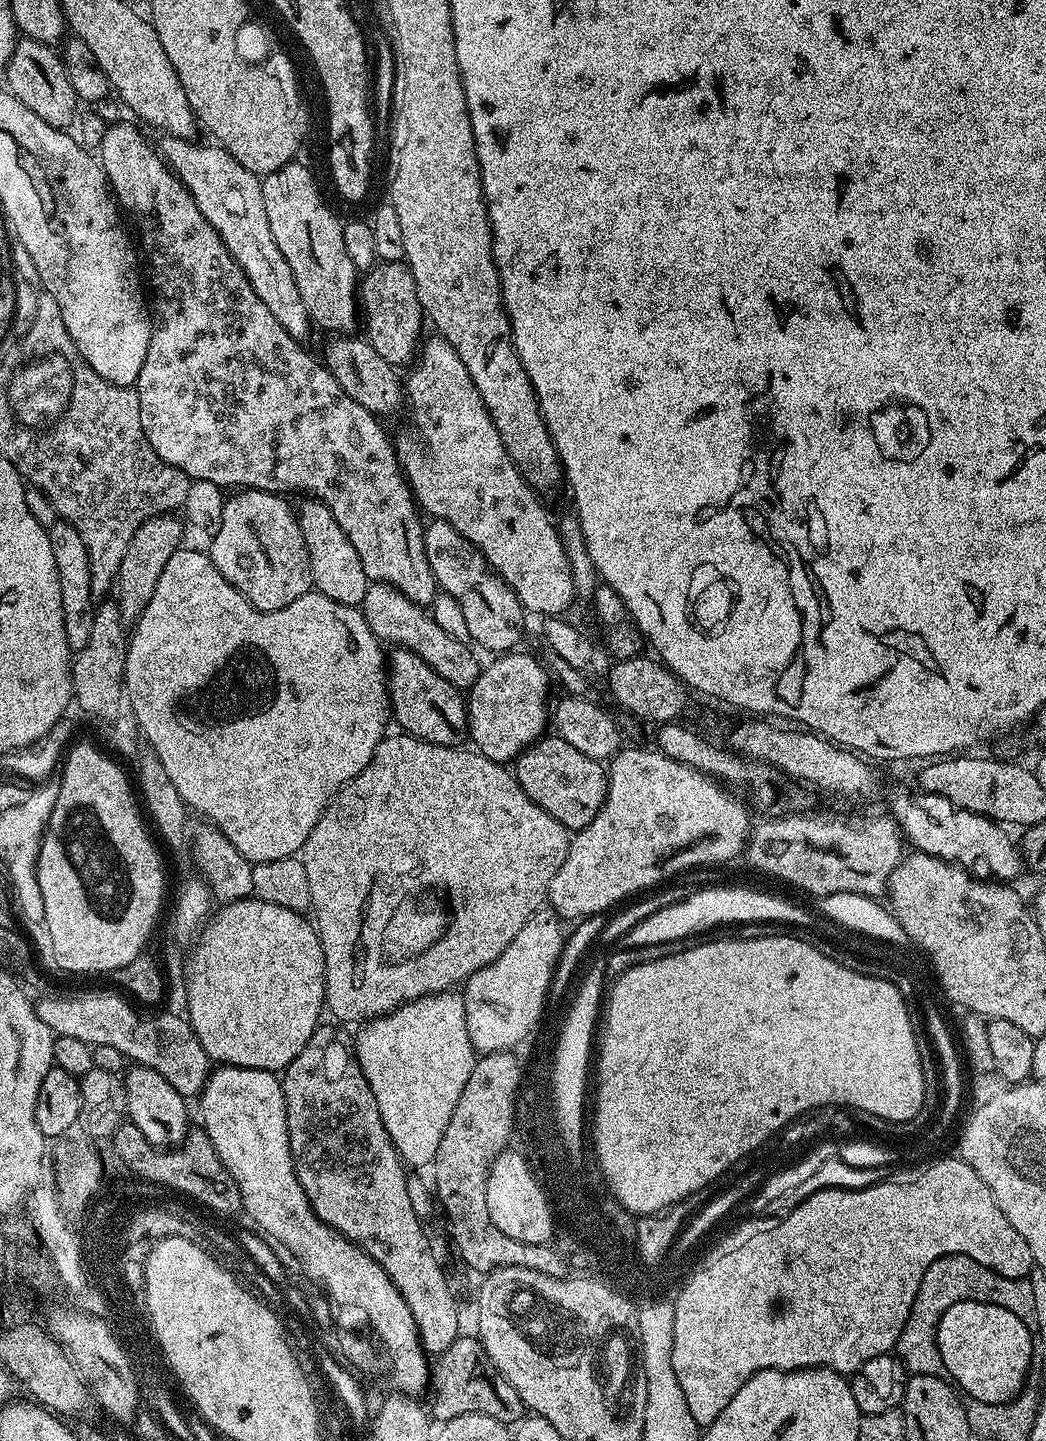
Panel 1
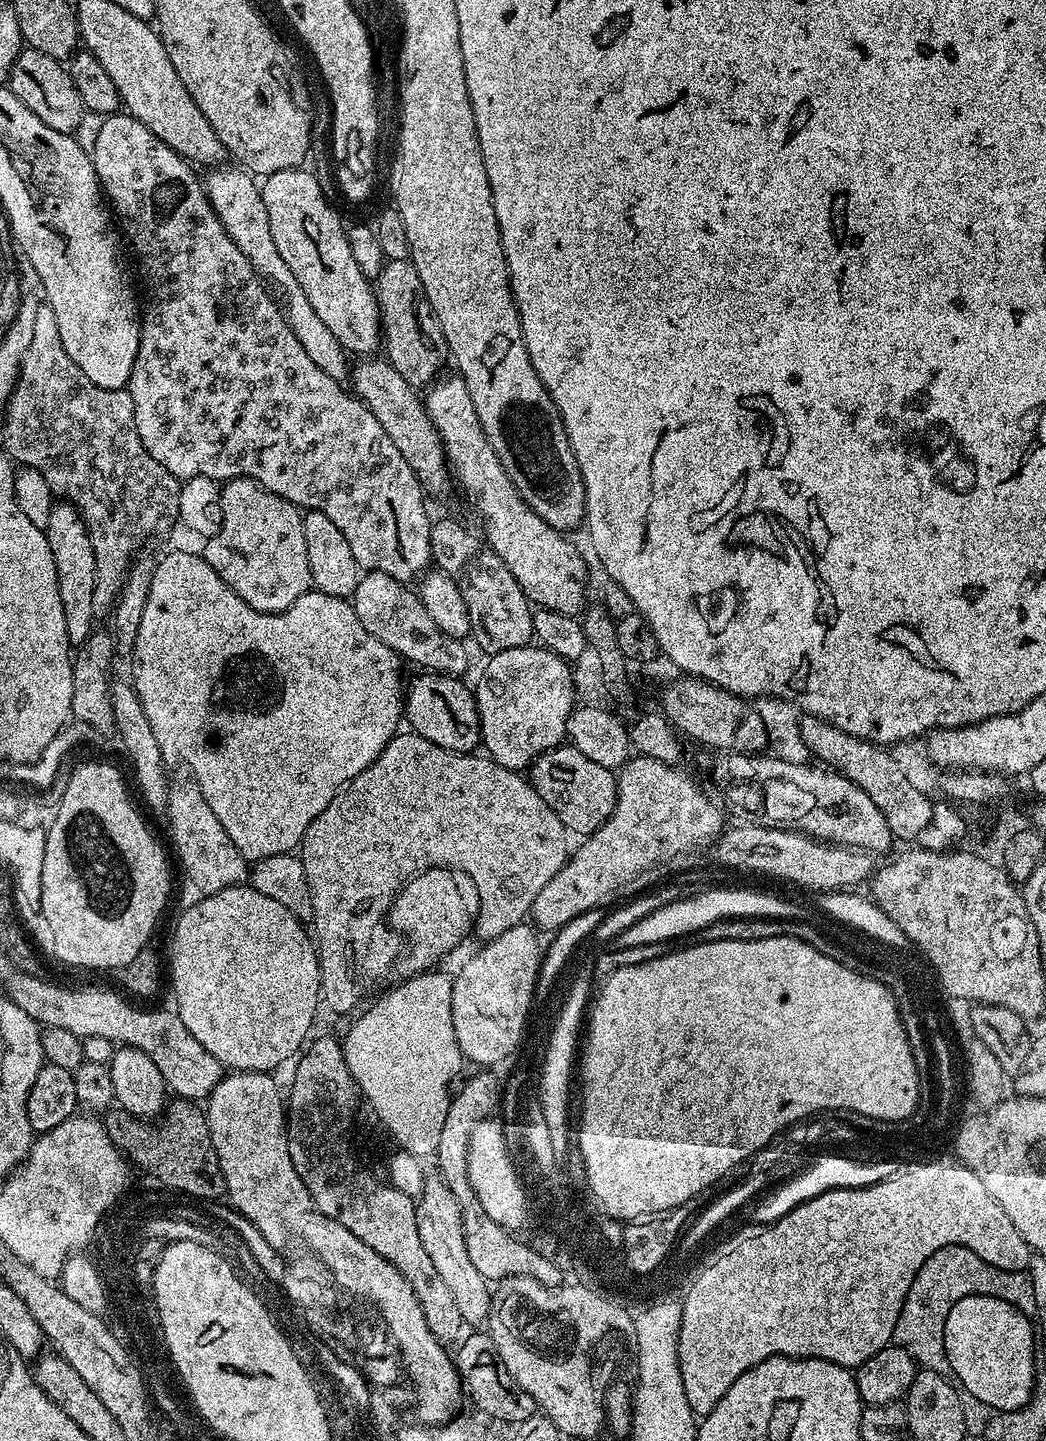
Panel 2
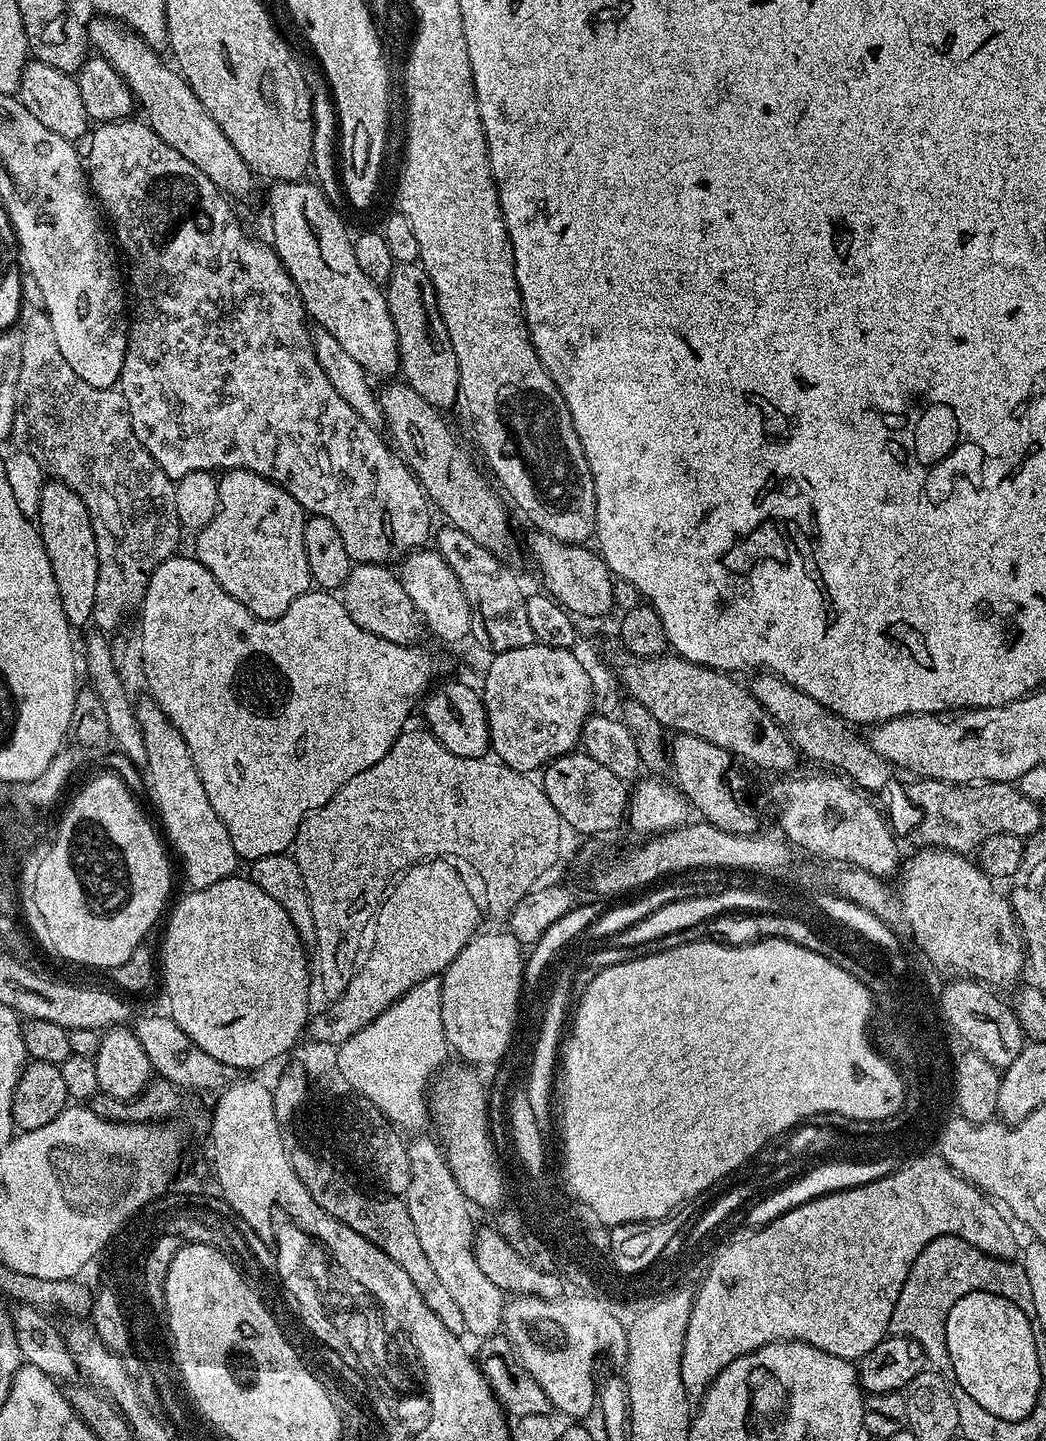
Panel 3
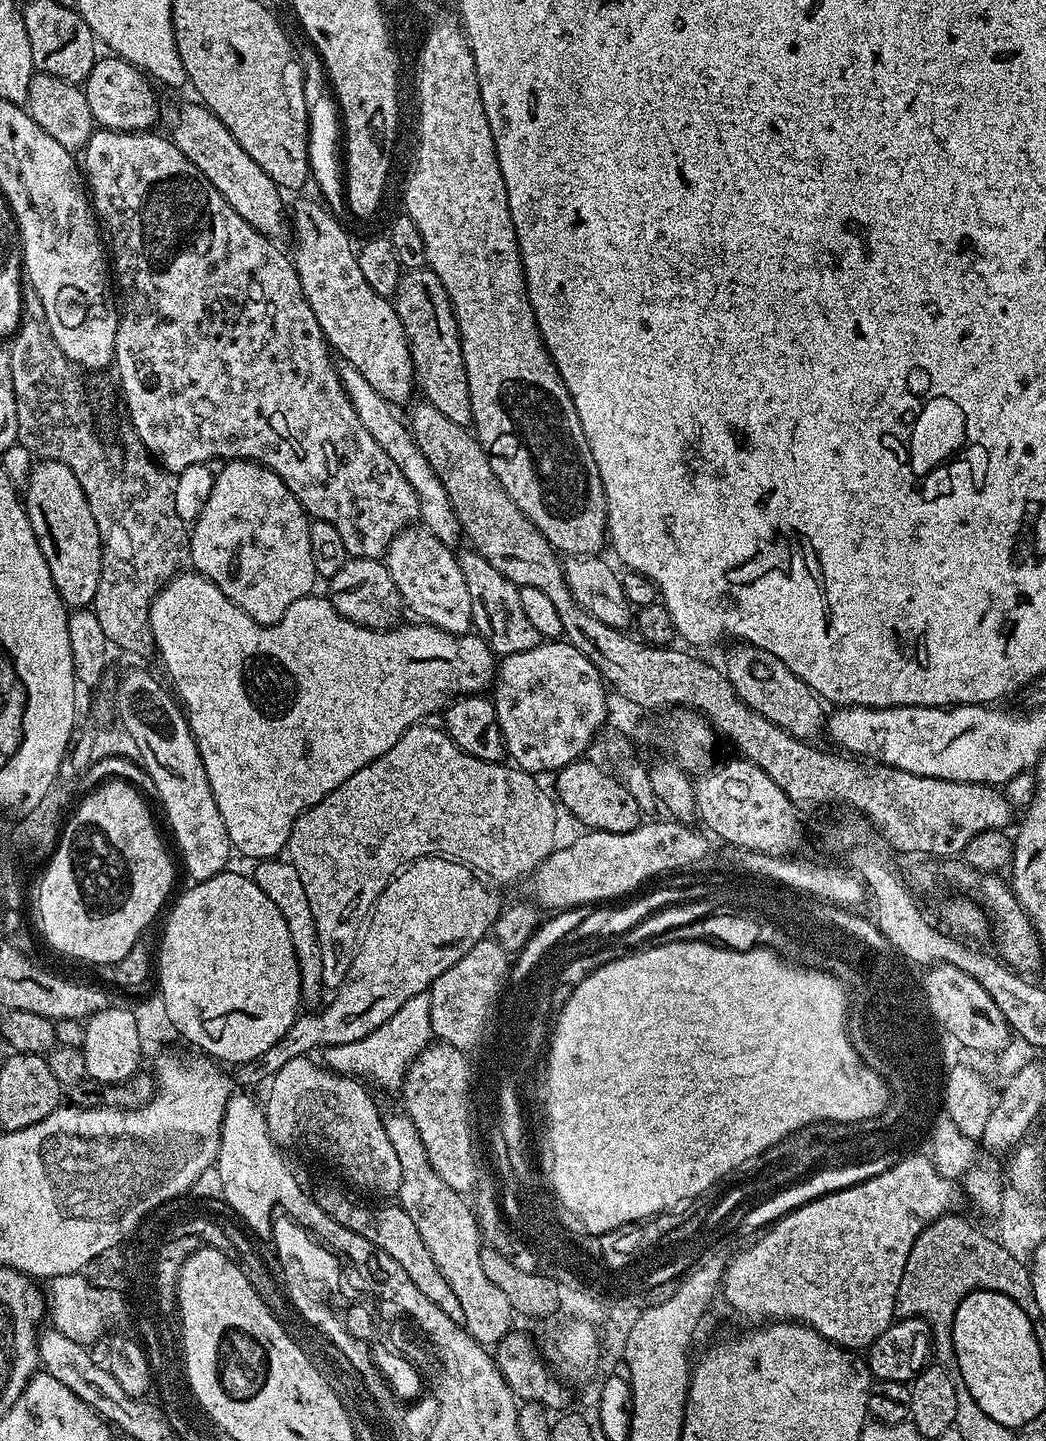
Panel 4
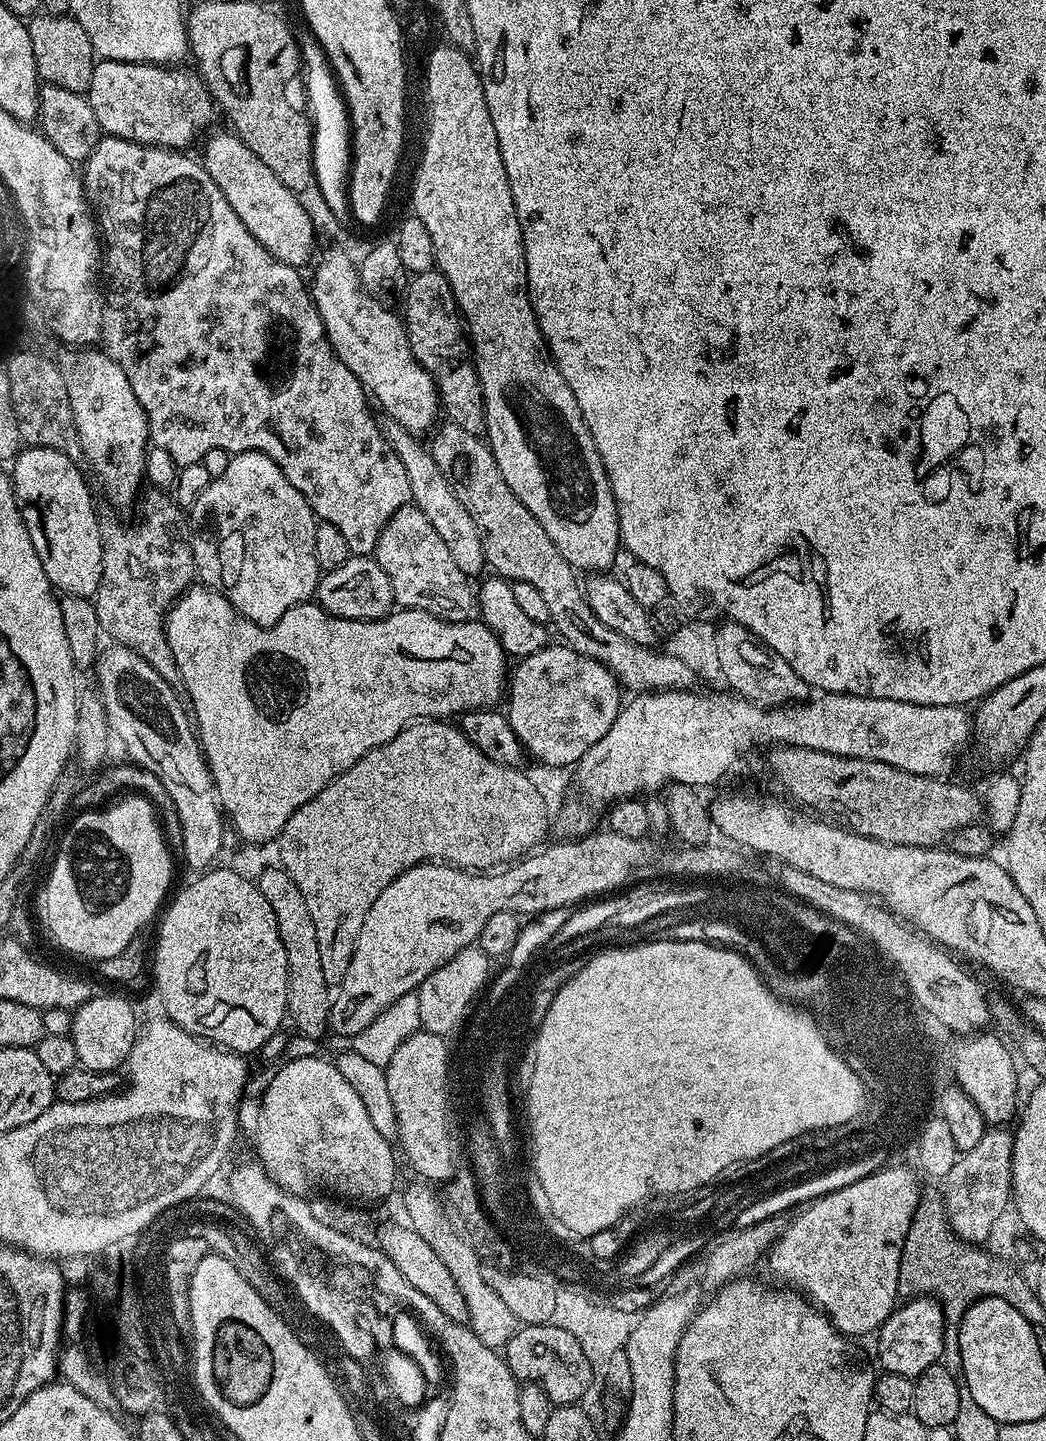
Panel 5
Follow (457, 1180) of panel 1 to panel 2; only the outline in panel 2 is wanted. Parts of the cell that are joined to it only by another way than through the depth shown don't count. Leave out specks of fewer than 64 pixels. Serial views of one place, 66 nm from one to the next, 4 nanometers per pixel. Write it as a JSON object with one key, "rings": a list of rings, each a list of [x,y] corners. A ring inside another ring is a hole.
{"rings":[[[480,1070],[460,1088],[460,1093],[451,1097],[446,1114],[446,1122],[442,1126],[442,1134],[438,1138],[438,1146],[434,1153],[434,1161],[440,1167],[439,1179],[460,1200],[462,1210],[462,1230],[466,1238],[466,1250],[470,1253],[470,1263],[478,1269],[478,1274],[489,1282],[499,1282],[517,1276],[518,1278],[534,1278],[534,1282],[542,1282],[542,1286],[559,1288],[565,1283],[566,1277],[562,1269],[554,1263],[548,1264],[535,1253],[529,1252],[516,1244],[516,1239],[509,1229],[498,1226],[486,1210],[482,1210],[482,1202],[474,1194],[474,1186],[470,1186],[468,1177],[468,1149],[472,1143],[472,1131],[484,1120],[489,1119],[497,1111],[497,1083],[493,1073]]]}

